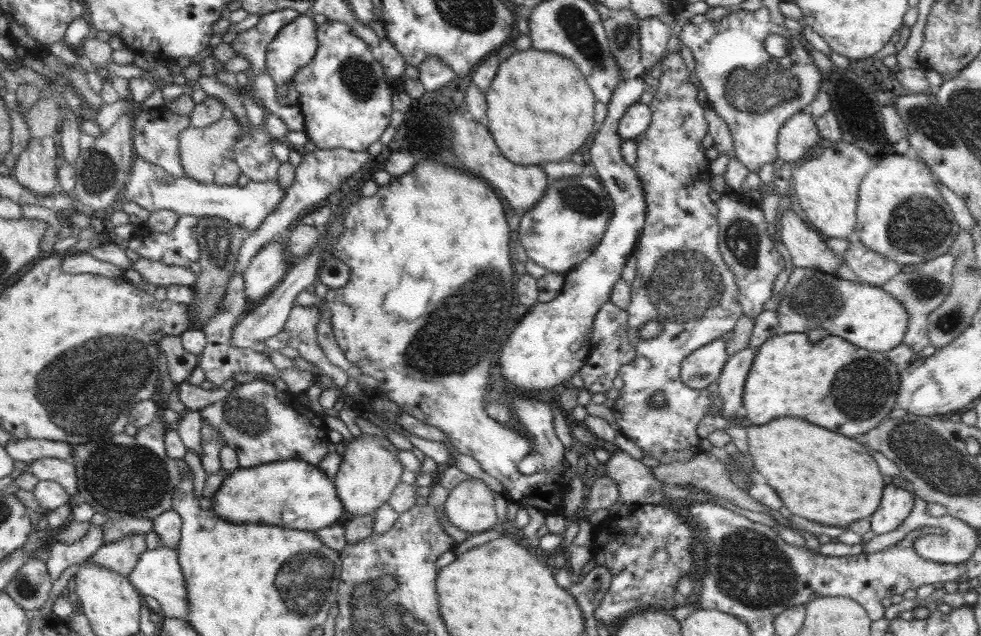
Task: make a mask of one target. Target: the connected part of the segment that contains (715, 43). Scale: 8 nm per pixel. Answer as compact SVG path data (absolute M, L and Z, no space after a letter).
M764 5L754 11L740 9L728 14L728 16L724 16L724 18L721 18L720 20L706 19L701 24L688 22L684 24L682 31L680 31L681 44L690 50L690 53L694 58L696 64L694 73L697 74L696 80L704 87L710 108L714 109L716 114L720 115L720 118L726 121L726 124L730 129L731 137L733 138L735 157L752 172L757 172L760 166L766 163L773 163L778 158L777 138L779 130L782 128L784 122L786 122L790 116L794 116L794 114L798 112L803 112L804 108L814 100L816 93L826 87L826 82L824 82L825 77L821 73L821 70L816 67L816 64L813 64L813 59L810 57L809 52L802 46L801 42L797 40L795 36L796 34L788 30L785 25L778 25L776 22L772 22L772 20L770 20L768 8L764 7Z

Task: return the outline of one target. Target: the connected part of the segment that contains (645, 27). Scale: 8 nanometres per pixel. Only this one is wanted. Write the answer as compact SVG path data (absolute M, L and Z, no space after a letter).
M656 17L641 19L640 31L641 64L652 68L667 54L667 44L671 37L670 27Z

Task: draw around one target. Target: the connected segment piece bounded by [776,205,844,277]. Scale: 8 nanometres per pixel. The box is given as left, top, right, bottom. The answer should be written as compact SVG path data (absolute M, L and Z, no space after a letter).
M790 205L776 224L777 239L788 249L794 267L812 268L838 277L836 270L844 263L842 256L834 253L826 245L826 238L802 221Z

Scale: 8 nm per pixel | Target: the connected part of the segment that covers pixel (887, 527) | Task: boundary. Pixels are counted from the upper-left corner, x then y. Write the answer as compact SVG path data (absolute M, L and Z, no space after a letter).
M893 483L884 486L884 492L880 506L876 514L870 517L871 531L875 535L894 535L903 520L908 517L914 506L914 496L910 490L894 485Z

